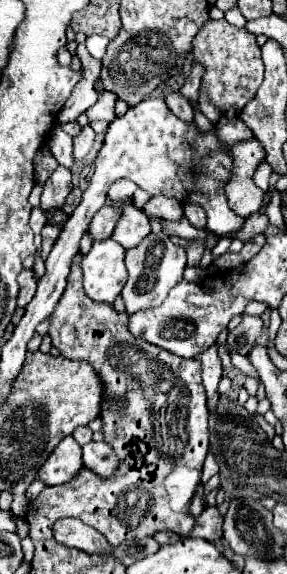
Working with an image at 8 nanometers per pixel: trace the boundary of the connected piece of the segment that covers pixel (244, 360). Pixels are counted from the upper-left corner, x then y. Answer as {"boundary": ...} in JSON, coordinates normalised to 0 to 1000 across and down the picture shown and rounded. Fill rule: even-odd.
{"boundary":[[[805,615],[801,622],[819,639],[833,641],[861,655],[892,657],[902,662],[902,666],[909,667],[906,660],[899,659],[895,646],[875,634],[864,620],[847,620],[833,615]]]}

